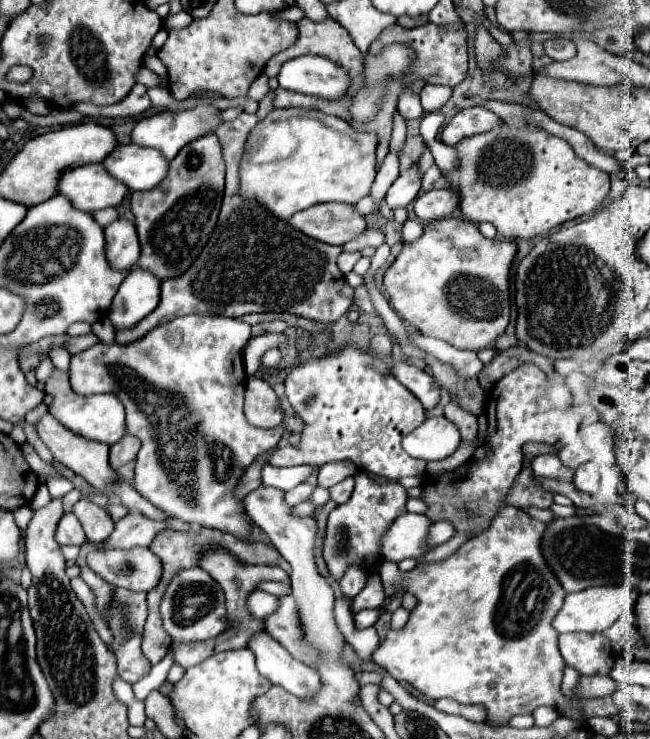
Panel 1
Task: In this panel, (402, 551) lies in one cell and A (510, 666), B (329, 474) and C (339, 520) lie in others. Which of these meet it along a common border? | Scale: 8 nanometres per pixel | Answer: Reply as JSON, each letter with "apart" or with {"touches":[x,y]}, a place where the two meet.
{"A":{"touches":[391,560]},"B":"apart","C":{"touches":[386,532]}}

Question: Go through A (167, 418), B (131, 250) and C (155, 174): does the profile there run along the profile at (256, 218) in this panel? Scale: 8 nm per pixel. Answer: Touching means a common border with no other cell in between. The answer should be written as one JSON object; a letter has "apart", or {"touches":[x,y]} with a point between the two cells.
{"A":{"touches":[172,320]},"B":"apart","C":"apart"}

